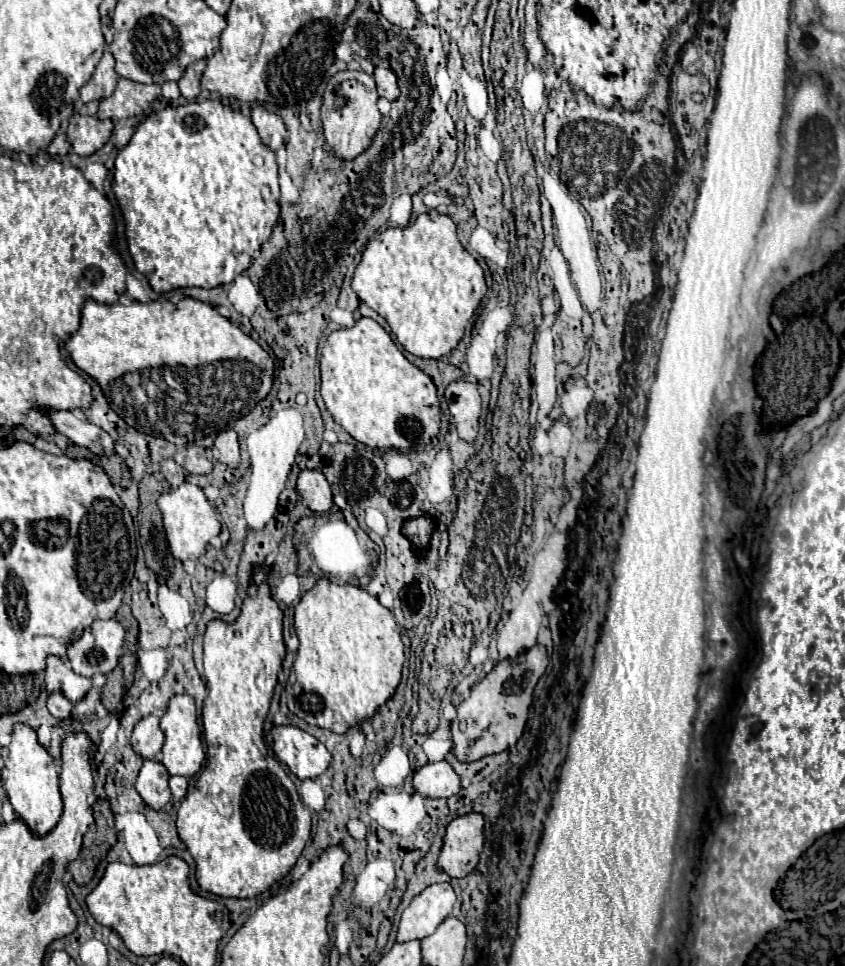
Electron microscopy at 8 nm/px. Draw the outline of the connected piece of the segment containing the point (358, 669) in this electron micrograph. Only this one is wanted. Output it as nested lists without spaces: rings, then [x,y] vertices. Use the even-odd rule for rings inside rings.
[[[320,578],[312,590],[308,590],[296,610],[294,628],[300,638],[300,648],[292,666],[292,674],[286,686],[288,708],[310,726],[320,726],[336,734],[346,734],[358,726],[358,720],[370,720],[396,692],[402,678],[404,644],[400,638],[400,626],[394,614],[384,608],[374,596],[358,586],[332,584],[328,578]]]

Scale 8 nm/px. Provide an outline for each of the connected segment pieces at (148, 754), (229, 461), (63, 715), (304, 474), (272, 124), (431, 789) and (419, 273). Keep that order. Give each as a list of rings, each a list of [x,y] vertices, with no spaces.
[[[150,714],[142,718],[132,732],[132,746],[142,758],[156,758],[156,754],[162,750],[164,744],[164,732],[160,730],[160,718],[156,714]]]
[[[234,430],[220,432],[212,446],[212,454],[218,462],[222,462],[230,468],[238,468],[240,466],[240,448],[238,448],[236,432]]]
[[[54,692],[48,696],[48,710],[58,720],[68,720],[72,714],[72,702],[66,700],[62,692]]]
[[[302,470],[298,476],[298,494],[314,512],[326,512],[332,506],[330,484],[320,470]]]
[[[256,104],[252,108],[252,122],[254,122],[262,142],[268,148],[272,148],[274,152],[286,144],[286,126],[278,114],[272,114],[266,108]]]
[[[430,762],[414,774],[414,788],[428,798],[448,798],[460,792],[460,776],[446,762]]]
[[[430,210],[420,214],[414,224],[404,228],[386,228],[380,236],[372,238],[356,266],[352,278],[352,290],[358,298],[376,310],[396,334],[396,340],[414,356],[420,358],[442,358],[450,354],[462,340],[468,322],[486,294],[484,270],[472,254],[460,244],[456,224],[450,216]]]

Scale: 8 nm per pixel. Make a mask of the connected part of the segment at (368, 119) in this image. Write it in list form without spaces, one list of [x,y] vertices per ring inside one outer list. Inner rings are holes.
[[[346,70],[330,78],[324,94],[322,124],[324,124],[326,142],[330,144],[332,152],[338,158],[352,160],[372,144],[374,134],[382,120],[382,114],[376,102],[378,102],[378,94],[376,94],[374,78],[364,70]]]

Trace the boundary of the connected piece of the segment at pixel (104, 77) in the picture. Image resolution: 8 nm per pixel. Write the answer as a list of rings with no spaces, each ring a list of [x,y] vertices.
[[[106,50],[102,60],[98,62],[92,80],[80,90],[80,100],[86,104],[90,100],[102,100],[108,98],[118,82],[118,74],[114,72],[114,58],[112,54]]]

